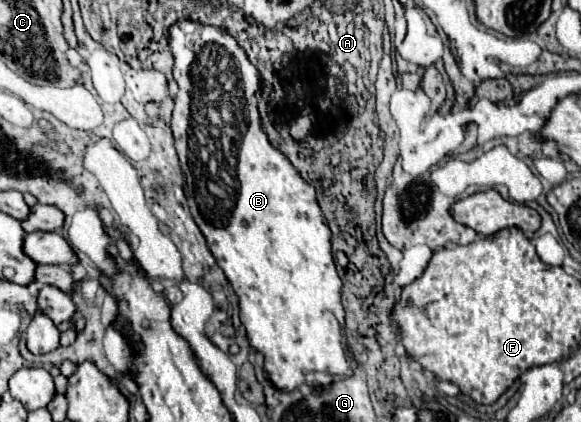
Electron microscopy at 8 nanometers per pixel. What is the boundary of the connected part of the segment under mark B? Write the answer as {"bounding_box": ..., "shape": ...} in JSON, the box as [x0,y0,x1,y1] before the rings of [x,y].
{"bounding_box":[168,20,352,390],"shape":[[[178,20],[168,30],[168,46],[174,56],[174,82],[178,84],[178,92],[174,96],[174,112],[172,112],[172,134],[176,140],[176,152],[180,158],[180,166],[184,172],[184,192],[188,198],[190,212],[194,216],[194,222],[202,230],[210,252],[214,254],[218,266],[226,274],[230,286],[238,294],[240,300],[240,320],[246,328],[250,344],[264,354],[264,370],[270,378],[270,382],[280,390],[294,390],[302,384],[302,378],[310,386],[322,386],[330,384],[334,378],[348,378],[352,374],[352,362],[346,354],[344,342],[345,310],[340,302],[340,288],[342,280],[336,272],[332,252],[330,252],[330,228],[326,226],[326,218],[316,202],[314,188],[294,170],[290,160],[270,144],[266,132],[262,130],[262,120],[258,112],[258,92],[260,92],[260,74],[256,66],[248,60],[244,48],[220,26],[208,26],[196,20]]]}

